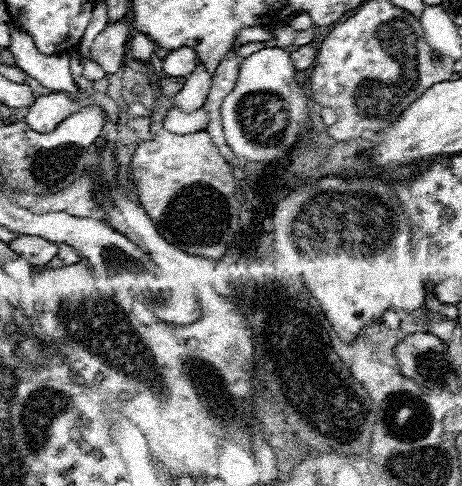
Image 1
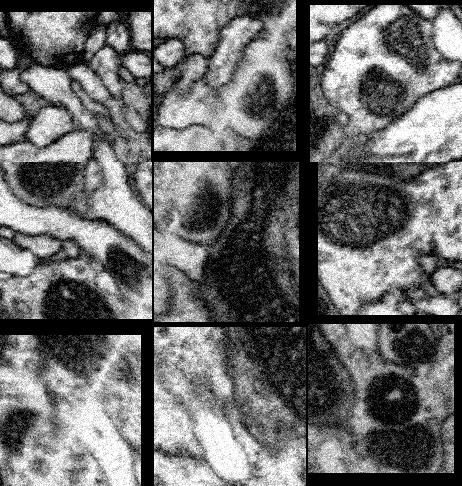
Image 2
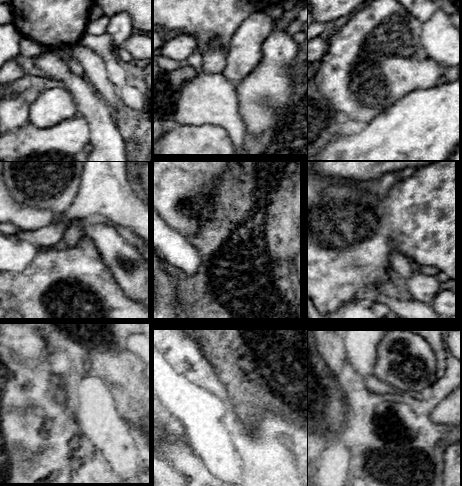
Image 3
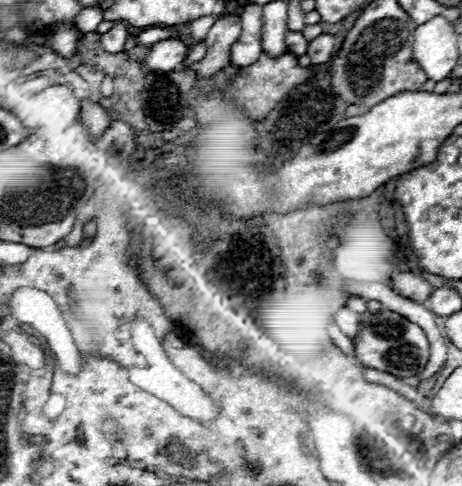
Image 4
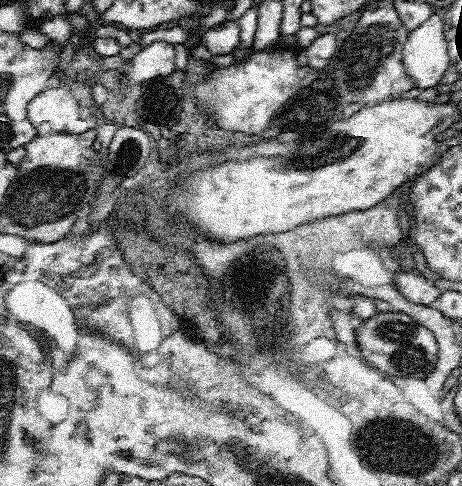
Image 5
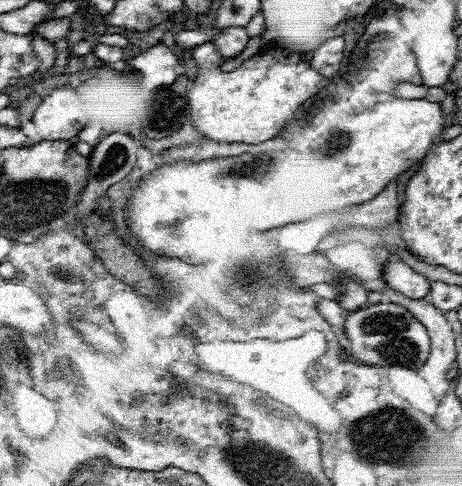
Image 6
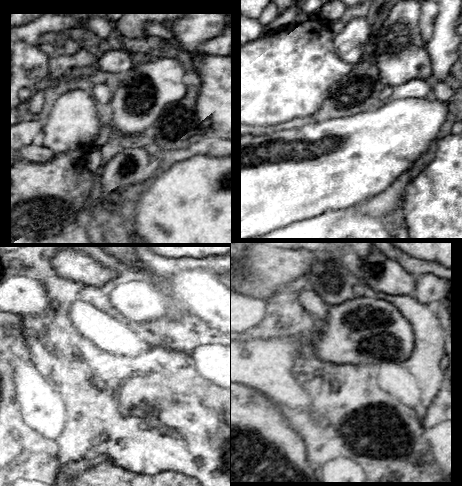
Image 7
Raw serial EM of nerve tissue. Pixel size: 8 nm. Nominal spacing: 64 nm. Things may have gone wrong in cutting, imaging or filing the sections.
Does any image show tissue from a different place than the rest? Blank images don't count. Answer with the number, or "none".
none

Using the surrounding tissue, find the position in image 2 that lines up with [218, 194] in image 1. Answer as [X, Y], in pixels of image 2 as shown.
[218, 187]

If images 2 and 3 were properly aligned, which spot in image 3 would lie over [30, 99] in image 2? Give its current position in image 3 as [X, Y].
[33, 82]

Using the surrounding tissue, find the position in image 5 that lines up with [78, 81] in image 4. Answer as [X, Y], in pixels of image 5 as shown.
[73, 84]

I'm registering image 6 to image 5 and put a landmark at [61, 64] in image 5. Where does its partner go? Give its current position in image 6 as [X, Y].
[65, 71]

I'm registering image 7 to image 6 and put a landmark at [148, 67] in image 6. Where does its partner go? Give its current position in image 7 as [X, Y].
[157, 79]

